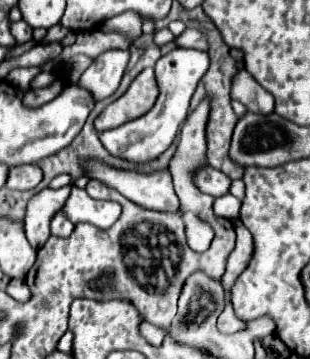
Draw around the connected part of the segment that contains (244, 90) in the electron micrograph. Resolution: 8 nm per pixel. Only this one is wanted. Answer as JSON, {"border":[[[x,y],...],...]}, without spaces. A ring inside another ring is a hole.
{"border":[[[240,70],[234,76],[232,100],[242,102],[254,114],[272,114],[274,112],[274,98],[246,70]]]}

